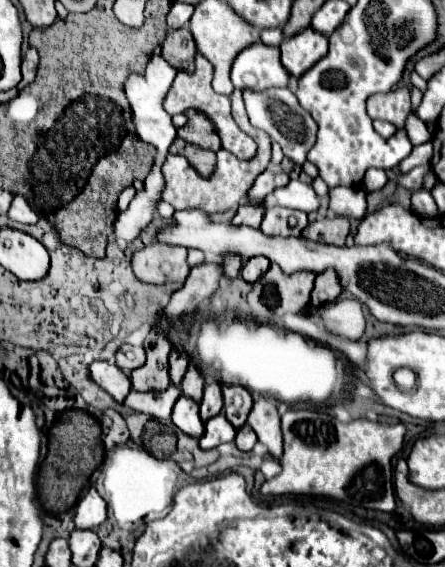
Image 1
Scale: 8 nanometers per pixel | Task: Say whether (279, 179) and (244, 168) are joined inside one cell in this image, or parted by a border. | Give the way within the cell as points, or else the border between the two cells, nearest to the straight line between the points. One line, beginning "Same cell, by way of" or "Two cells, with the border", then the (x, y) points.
Two cells, with the border (248, 200), (248, 192), (251, 190), (255, 179), (265, 169), (268, 169)

